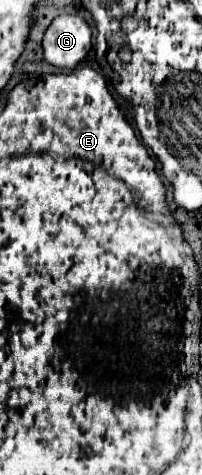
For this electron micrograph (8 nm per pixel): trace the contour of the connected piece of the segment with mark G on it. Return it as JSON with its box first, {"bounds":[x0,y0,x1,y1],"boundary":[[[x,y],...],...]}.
{"bounds":[43,16,91,70],"boundary":[[[57,16],[43,36],[43,56],[49,64],[73,70],[91,50],[91,28],[81,16]]]}

